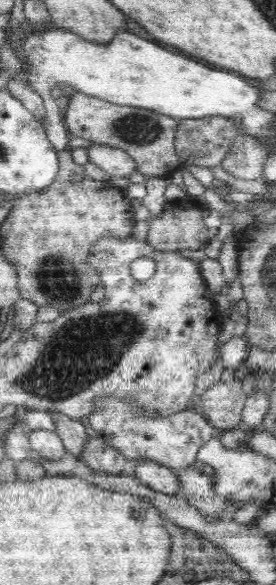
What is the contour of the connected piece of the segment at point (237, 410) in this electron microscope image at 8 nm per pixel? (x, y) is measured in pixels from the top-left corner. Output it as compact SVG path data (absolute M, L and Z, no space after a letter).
M234 379L208 388L196 405L212 427L232 431L242 426L246 400L241 381Z

